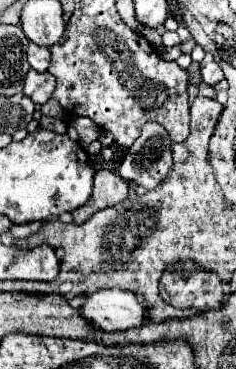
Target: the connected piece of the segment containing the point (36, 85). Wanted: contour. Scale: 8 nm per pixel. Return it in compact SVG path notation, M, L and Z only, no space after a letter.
M30 69L28 75L26 75L26 79L24 79L24 89L22 91L34 103L44 105L52 97L54 89L56 89L56 79L54 79L52 73L48 73L48 71L38 73L38 71Z

